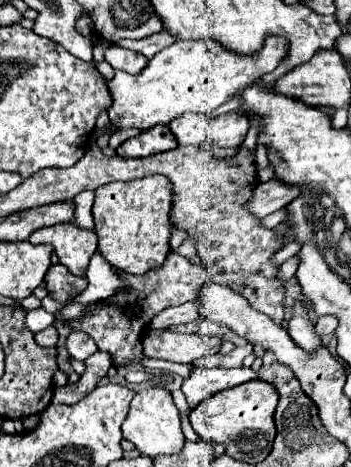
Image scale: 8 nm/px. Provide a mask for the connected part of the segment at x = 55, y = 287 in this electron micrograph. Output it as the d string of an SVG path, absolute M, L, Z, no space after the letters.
M62 264L50 266L44 282L46 282L46 288L48 288L48 296L54 298L60 304L74 300L78 294L82 294L86 290L86 284L88 284L86 278L74 276Z

